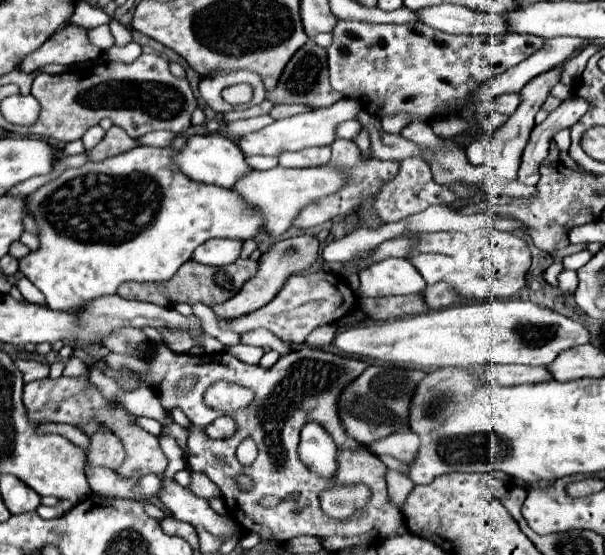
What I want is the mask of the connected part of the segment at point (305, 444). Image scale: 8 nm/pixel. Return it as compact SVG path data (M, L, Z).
M307 422L301 428L299 456L317 474L331 476L335 472L335 442L331 434L317 422Z

